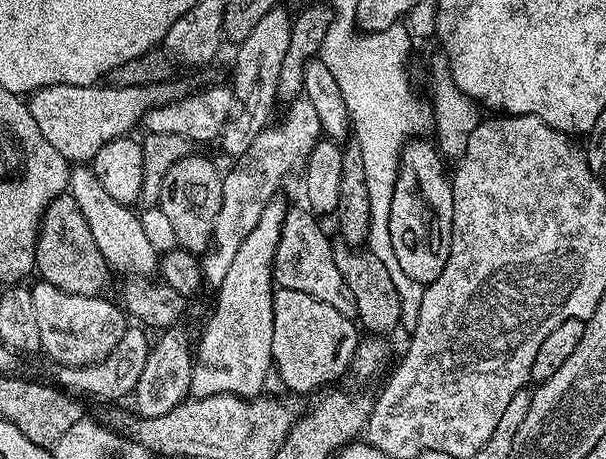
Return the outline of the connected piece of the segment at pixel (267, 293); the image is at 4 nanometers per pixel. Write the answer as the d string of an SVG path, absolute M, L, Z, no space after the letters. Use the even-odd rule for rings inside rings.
M278 200L266 203L258 224L241 240L241 247L227 269L226 278L215 291L216 307L200 334L200 347L196 346L194 350L190 390L197 398L205 398L211 394L239 394L241 398L250 398L263 391L260 389L268 378L268 370L270 374L274 366L272 260L282 233L285 209L285 203Z

